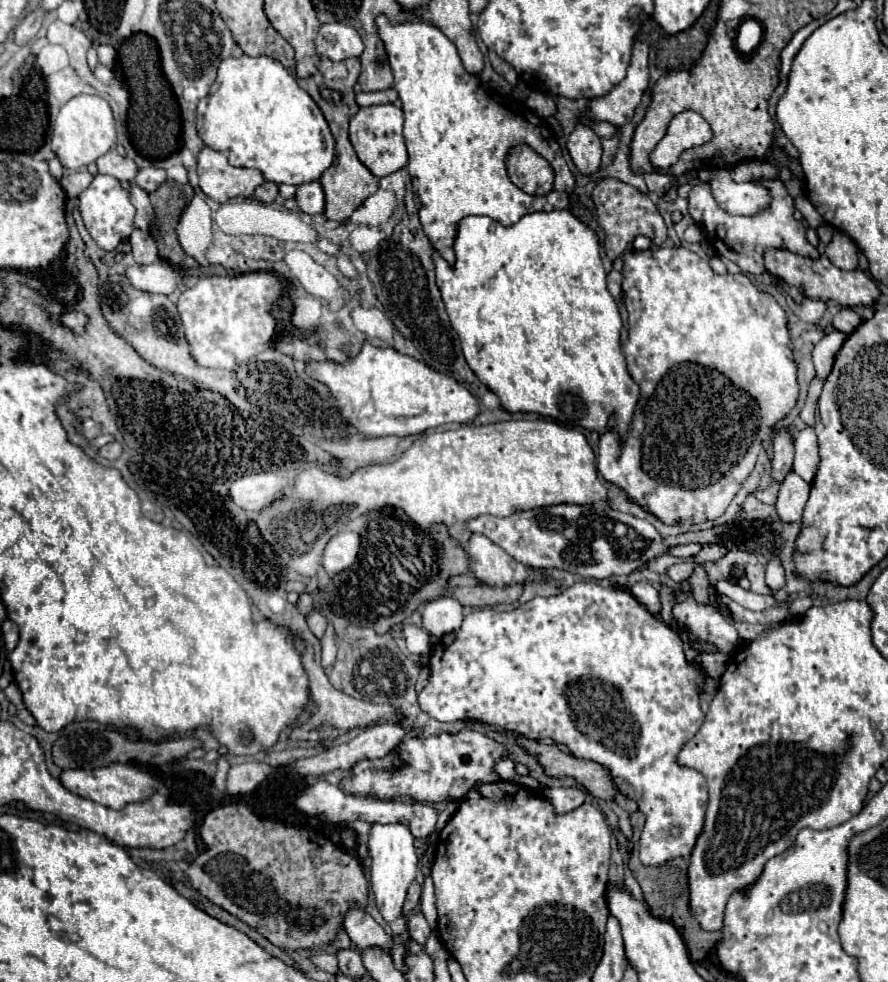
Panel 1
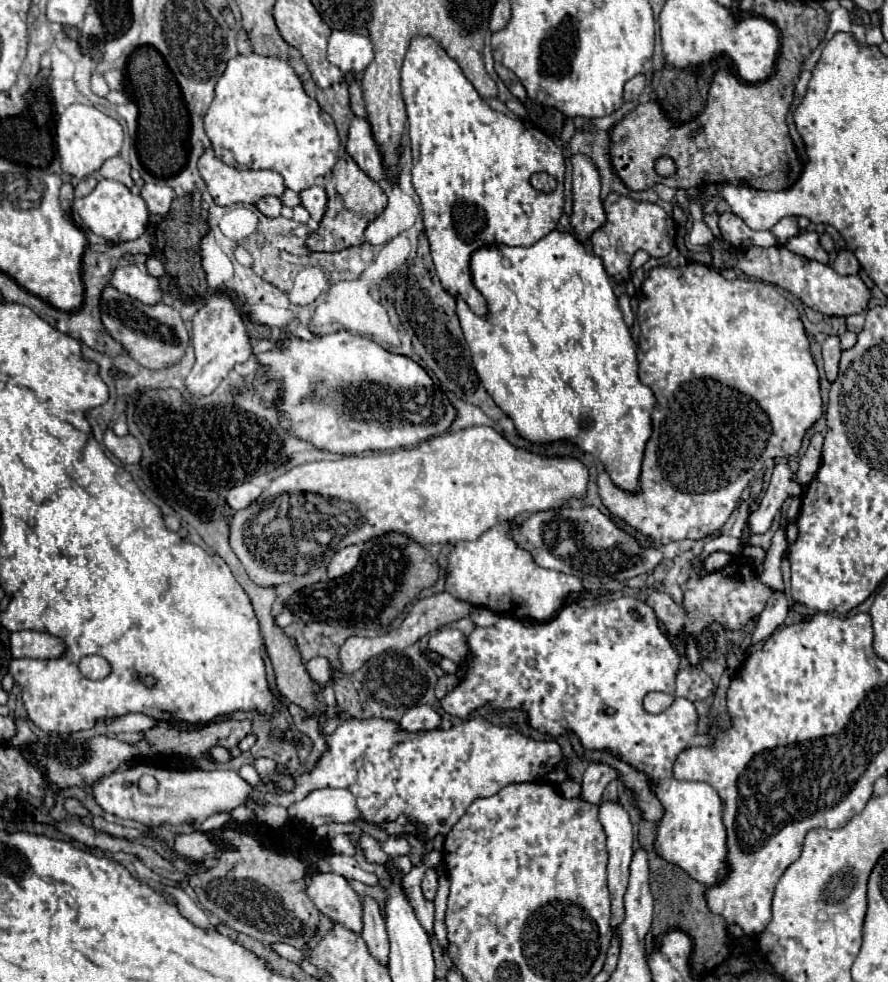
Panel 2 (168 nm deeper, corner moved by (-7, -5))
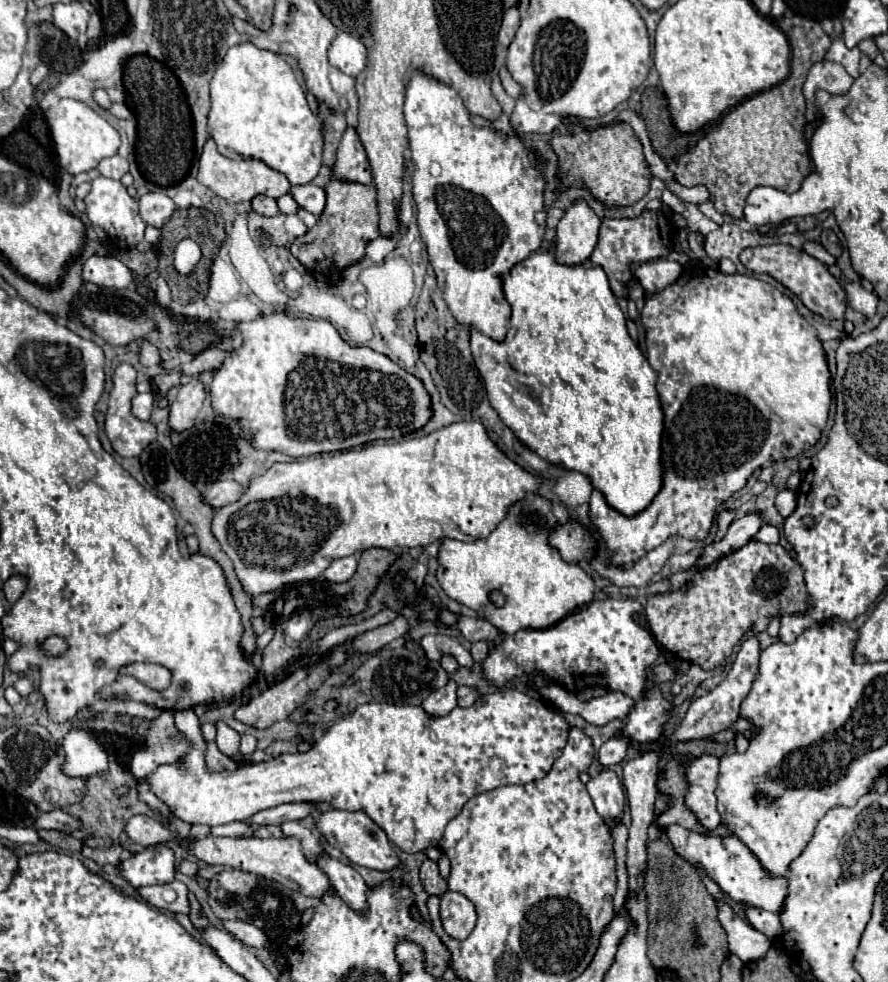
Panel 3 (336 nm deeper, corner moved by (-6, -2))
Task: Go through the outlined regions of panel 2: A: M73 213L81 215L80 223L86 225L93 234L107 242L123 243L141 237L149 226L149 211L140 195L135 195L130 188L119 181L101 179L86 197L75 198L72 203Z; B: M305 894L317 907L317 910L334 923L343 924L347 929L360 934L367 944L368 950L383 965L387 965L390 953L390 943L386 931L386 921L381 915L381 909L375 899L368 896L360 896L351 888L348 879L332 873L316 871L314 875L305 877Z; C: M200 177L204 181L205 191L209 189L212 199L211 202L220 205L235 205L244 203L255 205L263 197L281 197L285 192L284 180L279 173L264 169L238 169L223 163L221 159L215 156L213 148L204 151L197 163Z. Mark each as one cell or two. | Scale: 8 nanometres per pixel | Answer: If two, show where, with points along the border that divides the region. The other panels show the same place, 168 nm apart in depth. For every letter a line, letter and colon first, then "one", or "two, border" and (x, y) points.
A: one
B: two, border (360, 896), (362, 922), (360, 933)
C: one

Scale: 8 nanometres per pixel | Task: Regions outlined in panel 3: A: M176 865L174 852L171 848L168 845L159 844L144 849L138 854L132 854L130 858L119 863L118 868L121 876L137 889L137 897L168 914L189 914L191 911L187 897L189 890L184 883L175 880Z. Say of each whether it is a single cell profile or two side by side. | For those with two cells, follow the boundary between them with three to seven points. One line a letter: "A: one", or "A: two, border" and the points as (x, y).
A: two, border (174, 880), (168, 883), (146, 885), (137, 889)

